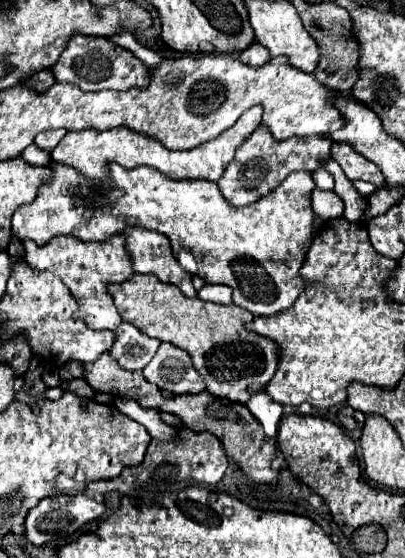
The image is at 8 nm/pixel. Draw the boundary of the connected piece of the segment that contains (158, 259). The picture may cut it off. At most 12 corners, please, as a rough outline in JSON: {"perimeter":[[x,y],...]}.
{"perimeter":[[124,228],[136,274],[154,274],[194,298],[192,274],[170,240],[146,228]]}

